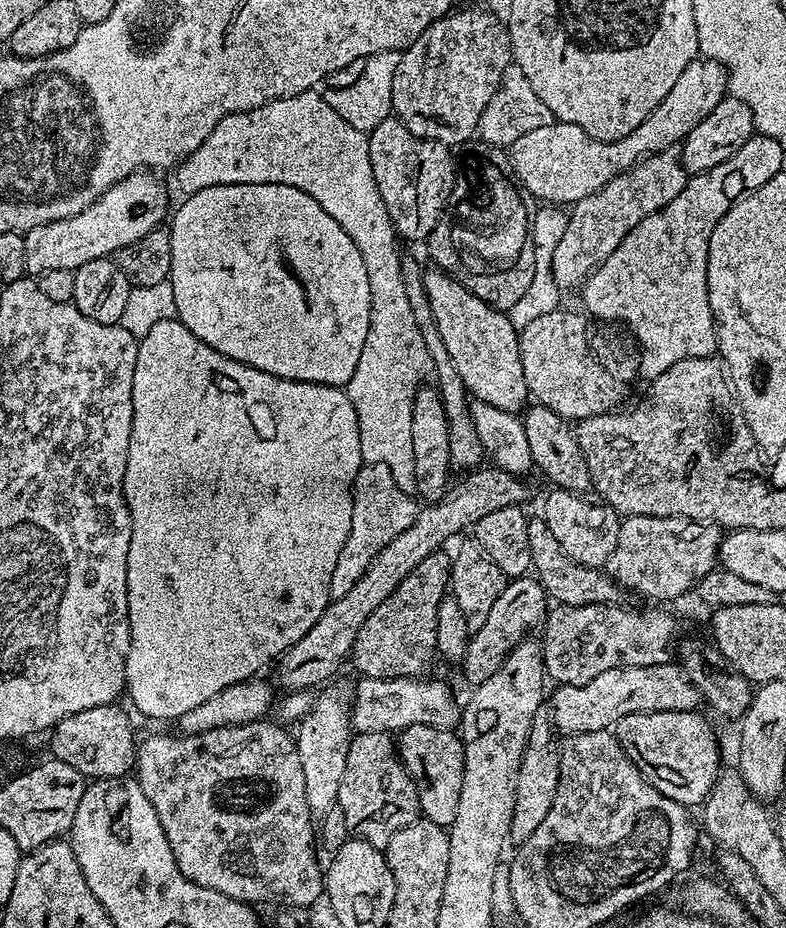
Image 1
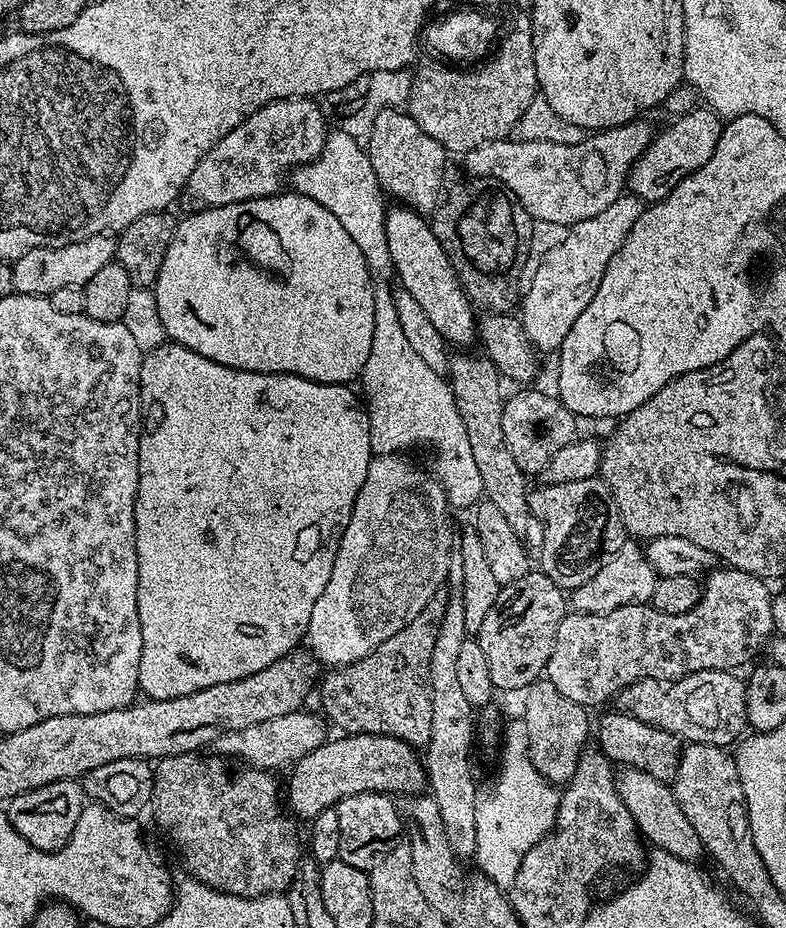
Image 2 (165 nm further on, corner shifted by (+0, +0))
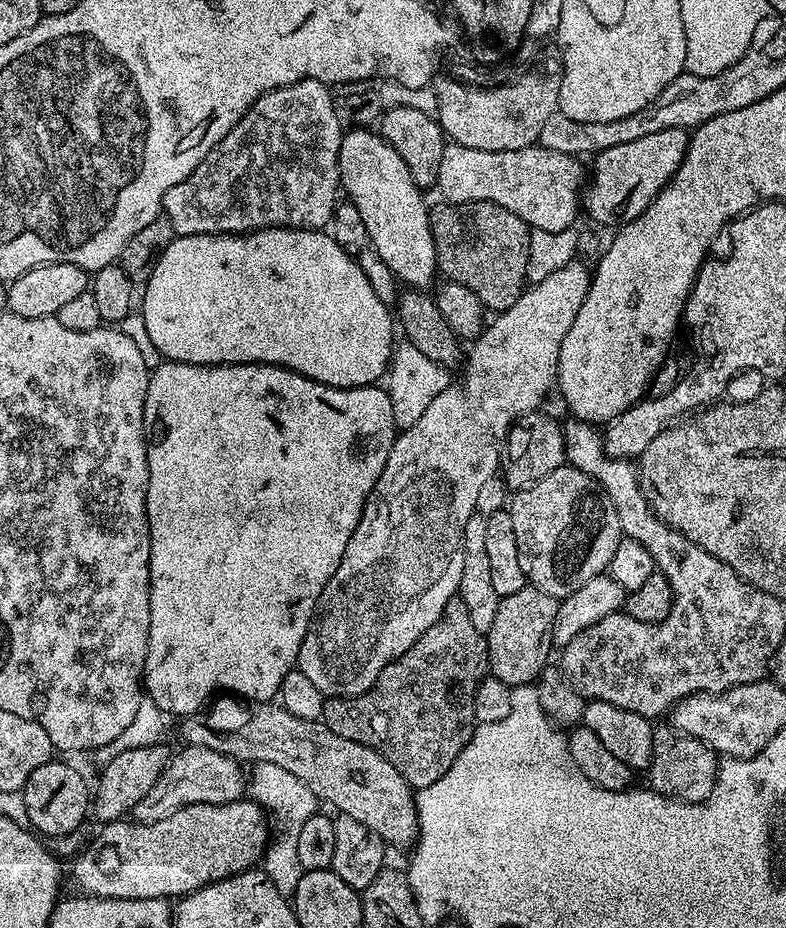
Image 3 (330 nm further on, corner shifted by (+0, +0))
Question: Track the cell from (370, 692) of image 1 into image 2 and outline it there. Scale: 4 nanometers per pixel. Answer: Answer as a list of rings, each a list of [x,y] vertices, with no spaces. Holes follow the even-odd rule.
[[[308,711],[282,714],[282,718],[270,718],[270,722],[258,722],[254,726],[246,726],[246,730],[220,736],[216,739],[215,751],[225,758],[237,756],[238,759],[244,760],[240,762],[254,768],[277,770],[276,768],[286,767],[287,769],[306,754],[310,754],[310,750],[322,746],[326,739],[325,721],[319,715],[316,717],[314,713]]]

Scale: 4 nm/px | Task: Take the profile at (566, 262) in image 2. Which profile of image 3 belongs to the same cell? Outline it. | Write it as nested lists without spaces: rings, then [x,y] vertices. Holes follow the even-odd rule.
[[[568,263],[564,268],[551,272],[548,277],[537,284],[525,287],[524,291],[520,293],[518,302],[514,302],[514,306],[510,306],[505,312],[499,313],[495,317],[496,321],[493,324],[491,321],[484,331],[471,341],[469,348],[472,349],[469,352],[467,349],[466,352],[466,363],[463,365],[463,368],[465,367],[464,377],[460,380],[460,388],[449,386],[446,390],[442,390],[442,394],[438,394],[438,398],[434,398],[434,402],[430,402],[430,406],[426,406],[422,418],[418,418],[418,422],[414,422],[414,426],[403,429],[397,435],[394,446],[390,450],[390,458],[386,458],[386,466],[382,466],[382,474],[378,478],[374,490],[364,502],[362,518],[354,530],[350,542],[346,542],[346,554],[342,554],[342,562],[338,562],[338,570],[334,570],[334,578],[330,578],[330,582],[326,582],[326,590],[322,590],[322,594],[318,598],[316,613],[312,615],[312,621],[306,630],[306,638],[302,638],[302,646],[296,659],[299,672],[306,674],[306,678],[310,678],[310,682],[314,682],[314,686],[318,686],[318,690],[326,698],[357,696],[370,691],[378,674],[382,674],[382,670],[386,666],[390,666],[390,662],[394,662],[399,656],[406,654],[406,650],[410,650],[410,646],[414,646],[414,642],[418,642],[418,638],[422,638],[422,634],[426,634],[426,630],[430,630],[430,626],[434,626],[434,622],[438,622],[442,610],[446,610],[446,602],[450,602],[450,598],[459,593],[462,582],[464,531],[466,530],[466,522],[470,522],[470,518],[476,512],[478,494],[482,491],[482,486],[486,486],[486,482],[490,482],[497,475],[500,466],[500,449],[504,439],[508,437],[510,426],[519,416],[537,411],[541,407],[540,403],[543,402],[544,395],[551,388],[553,391],[558,354],[562,350],[562,338],[566,338],[570,326],[574,326],[574,318],[578,314],[578,310],[582,310],[582,302],[588,293],[590,268],[589,265],[587,268],[586,265],[578,263]]]

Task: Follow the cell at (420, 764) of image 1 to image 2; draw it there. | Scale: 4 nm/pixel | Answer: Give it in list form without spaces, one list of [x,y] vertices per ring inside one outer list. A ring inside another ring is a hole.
[[[340,734],[337,740],[325,739],[322,746],[310,750],[301,760],[297,760],[291,769],[292,777],[286,784],[286,804],[293,817],[301,816],[304,822],[310,822],[322,810],[335,808],[342,798],[362,794],[363,792],[382,792],[385,794],[420,794],[426,788],[426,767],[421,753],[415,747],[402,742],[393,736],[379,736],[378,734]]]

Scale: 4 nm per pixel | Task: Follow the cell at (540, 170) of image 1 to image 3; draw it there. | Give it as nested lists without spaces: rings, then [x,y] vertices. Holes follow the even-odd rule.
[[[445,143],[442,162],[438,162],[435,187],[449,204],[494,202],[510,214],[518,214],[529,229],[566,231],[582,212],[582,185],[586,168],[577,157],[558,154],[539,146],[522,150],[474,150],[461,144]]]

